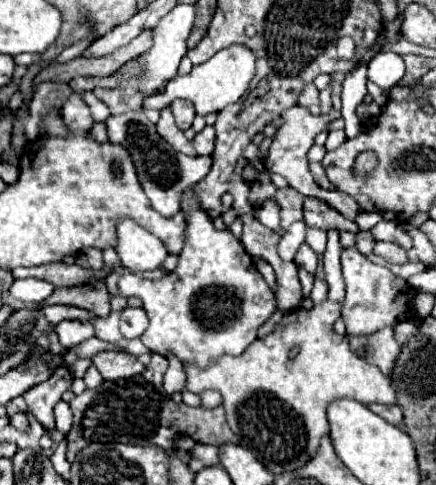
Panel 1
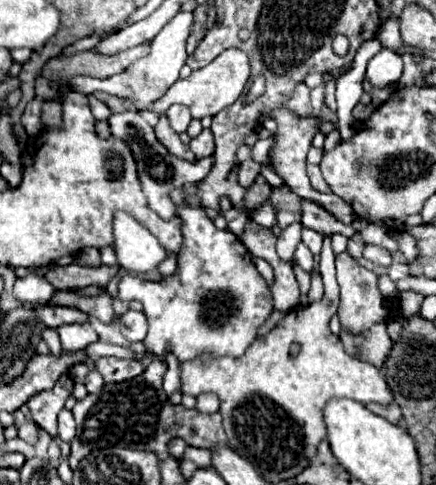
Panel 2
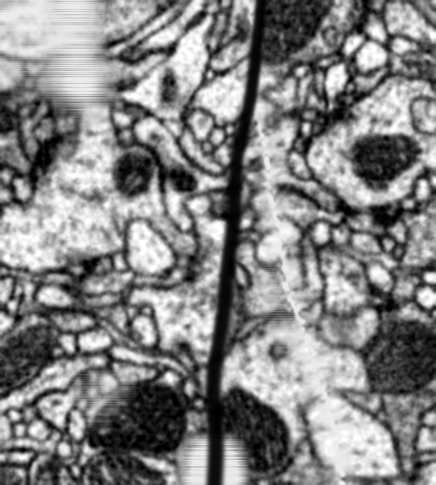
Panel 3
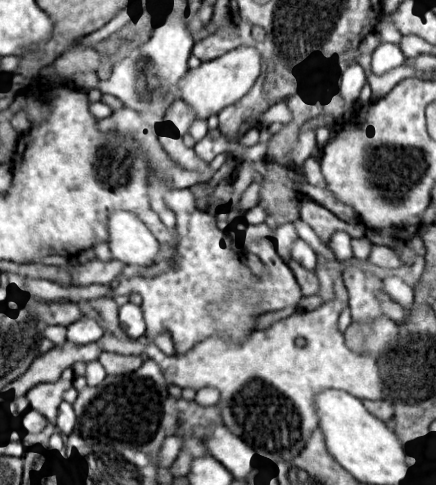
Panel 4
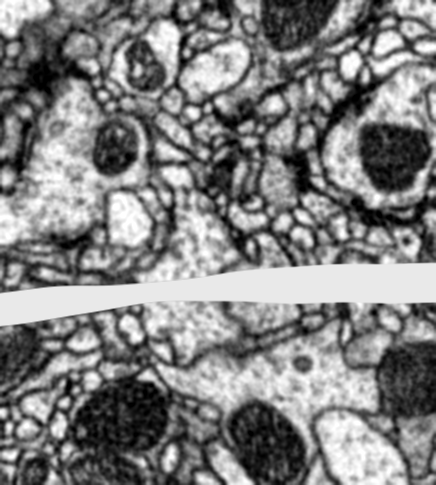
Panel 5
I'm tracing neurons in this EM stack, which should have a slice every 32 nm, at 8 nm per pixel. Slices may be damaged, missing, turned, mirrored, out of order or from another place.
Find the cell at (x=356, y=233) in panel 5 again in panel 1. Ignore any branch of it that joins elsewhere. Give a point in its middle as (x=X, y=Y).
(x=365, y=243)

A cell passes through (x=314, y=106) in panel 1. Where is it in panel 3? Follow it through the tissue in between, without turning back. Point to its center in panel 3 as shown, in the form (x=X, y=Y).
(x=286, y=95)

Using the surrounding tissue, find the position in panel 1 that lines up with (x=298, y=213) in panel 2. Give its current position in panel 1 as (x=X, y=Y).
(x=300, y=211)

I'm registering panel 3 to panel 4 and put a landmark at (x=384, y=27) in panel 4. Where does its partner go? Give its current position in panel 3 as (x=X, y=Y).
(x=369, y=26)

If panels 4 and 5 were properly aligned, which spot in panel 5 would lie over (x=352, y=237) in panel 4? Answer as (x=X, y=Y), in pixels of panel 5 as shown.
(x=352, y=219)

